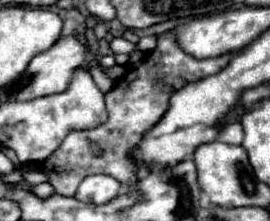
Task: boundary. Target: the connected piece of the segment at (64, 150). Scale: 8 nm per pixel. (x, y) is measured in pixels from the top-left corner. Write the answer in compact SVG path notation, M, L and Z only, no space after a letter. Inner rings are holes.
M166 31L158 35L158 45L152 49L144 61L130 69L114 89L106 93L106 107L108 107L108 121L90 131L72 131L64 143L42 163L42 171L48 177L48 183L54 187L56 195L74 197L78 183L96 173L110 175L118 179L124 187L130 187L138 181L138 173L142 169L150 169L136 161L132 155L138 149L142 137L164 117L168 111L170 95L182 89L186 83L204 79L208 75L216 75L222 71L234 53L226 53L212 59L194 59L192 55L184 53L174 39L174 31Z

